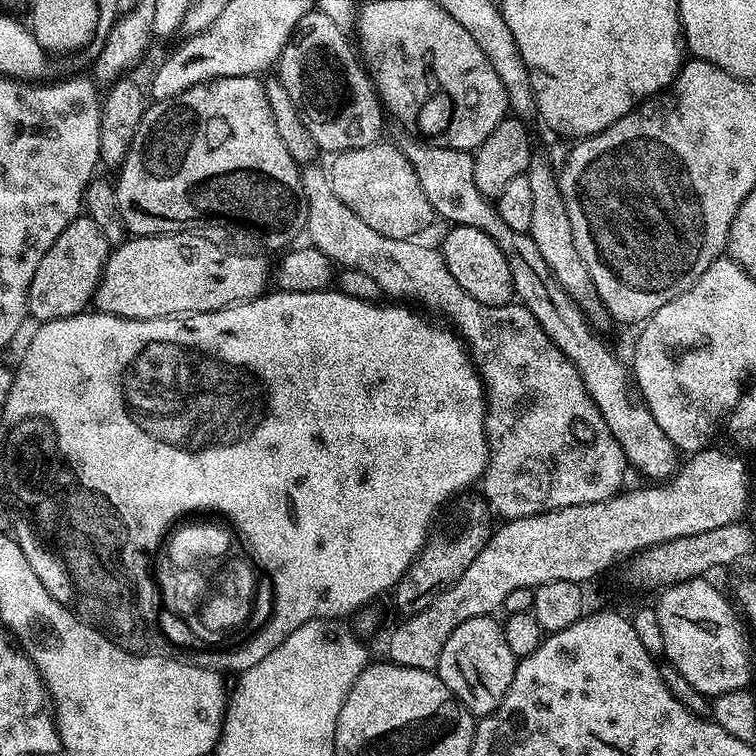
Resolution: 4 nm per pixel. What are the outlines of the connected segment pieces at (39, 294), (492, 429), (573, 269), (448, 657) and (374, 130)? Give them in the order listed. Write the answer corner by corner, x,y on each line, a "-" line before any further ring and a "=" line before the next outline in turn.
86,214
75,216
54,238
54,246
46,250
38,270
34,270
34,279
30,281
28,291
28,315
36,322
57,320
67,316
76,316
89,307
96,295
100,276
104,273
104,264
108,260
110,245
102,230
=
308,166
300,173
304,193
308,199
308,227
311,247
322,250
333,265
357,268
370,274
378,282
381,293
398,298
400,294
421,292
426,299
440,308
455,322
459,335
470,345
470,352
478,361
482,378
486,383
486,403
488,414
484,419
488,435
488,469
482,477
484,484
483,499
489,509
496,512
505,521
517,520
523,516
537,516
540,512
555,512
558,508
602,502
621,491
620,483
624,480
626,461
623,450
618,446
606,418
590,398
576,367
554,346
554,342
538,326
534,314
526,310
523,304
513,302
502,306
484,306
478,303
458,282
444,261
443,251
439,247
431,248
428,244
419,244
419,239
399,240
386,238
378,234
346,202
334,194
332,177
316,166
=
536,158
526,175
530,178
533,208
528,235
534,238
534,246
538,246
542,258
546,258
546,264
561,286
572,295
573,300
584,302
588,295
593,295
592,279
590,270
586,270
586,262
582,262
582,254
578,254
574,246
574,230
570,230
570,214
566,214
566,202
560,192
557,173
552,173
546,161
=
479,616
470,618
470,622
462,622
462,626
458,626
450,638
446,638
438,675
445,686
466,705
473,717
483,718
500,705
506,690
510,690
517,663
518,657
510,654
510,646
506,646
501,621
492,616
=
311,10
298,22
278,61
278,78
286,86
302,122
306,122
306,130
310,130
324,154
377,143
386,117
377,85
369,73
368,76
364,73
342,29
341,22
333,22
327,14

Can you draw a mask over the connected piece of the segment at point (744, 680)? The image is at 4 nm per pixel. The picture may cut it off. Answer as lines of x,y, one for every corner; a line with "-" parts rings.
708,578
682,580
667,585
661,592
664,593
661,594
660,601
655,601
654,607
658,614
658,626
662,626
662,642
667,663
678,666
682,675
709,698
745,691
752,680
752,648
748,645
749,629
733,601
729,597
728,601

